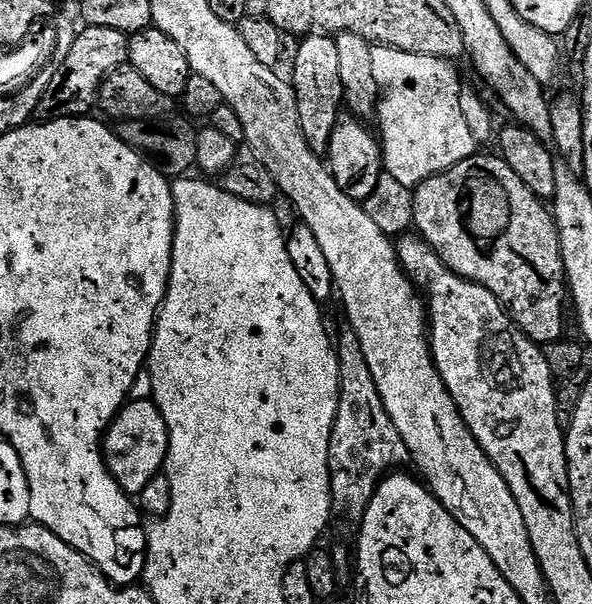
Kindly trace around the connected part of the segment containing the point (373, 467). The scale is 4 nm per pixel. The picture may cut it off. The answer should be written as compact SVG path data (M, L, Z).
M345 332L338 338L338 357L340 360L340 407L336 413L336 423L330 440L330 484L332 485L332 504L337 515L345 514L348 518L359 520L364 516L364 509L370 504L374 492L381 482L395 471L410 455L398 428L390 420L370 376L370 364L362 356L362 348L356 335Z

